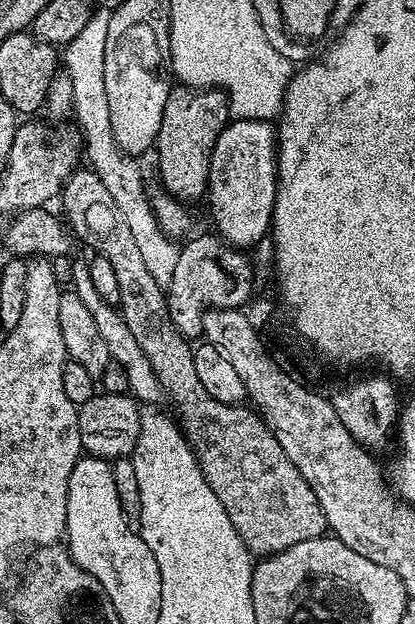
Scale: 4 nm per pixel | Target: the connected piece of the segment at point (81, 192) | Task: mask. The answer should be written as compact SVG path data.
M77 169L64 182L60 200L62 198L63 217L71 230L88 246L92 246L94 252L102 258L106 258L115 269L116 280L120 287L120 300L118 309L122 318L135 338L137 344L148 361L158 382L161 385L165 397L170 398L174 405L174 410L178 413L176 417L177 425L186 436L196 457L198 466L202 470L204 480L216 492L220 504L228 512L228 520L236 528L240 540L244 540L247 550L254 556L269 556L279 554L304 540L323 537L327 533L328 527L326 517L312 492L312 488L300 476L300 472L288 460L284 448L274 438L274 433L269 430L265 422L253 409L245 410L239 404L221 402L216 400L200 382L200 376L196 373L196 364L191 343L177 331L169 317L168 298L165 289L155 280L142 258L137 241L133 238L133 233L129 230L128 220L120 208L117 207L116 200L109 195L108 188L100 180L93 169Z

